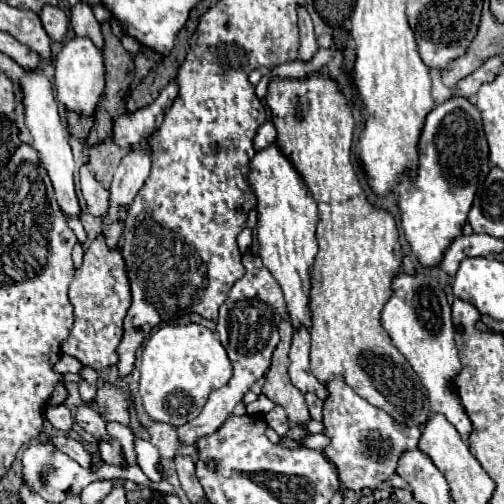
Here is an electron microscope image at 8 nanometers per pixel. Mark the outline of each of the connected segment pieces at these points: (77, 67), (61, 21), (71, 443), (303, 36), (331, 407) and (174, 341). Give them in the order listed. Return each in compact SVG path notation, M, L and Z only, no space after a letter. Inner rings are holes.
M72 38L64 42L62 50L56 54L56 98L68 108L78 114L92 114L100 94L104 90L104 62L102 52L92 44L88 38Z
M46 4L42 8L42 12L40 12L40 20L42 20L42 26L44 26L46 34L54 42L62 42L64 40L66 30L68 30L68 18L66 18L66 14L60 8Z
M48 436L46 442L56 444L56 448L60 448L60 452L68 454L72 460L76 460L84 468L88 468L90 462L92 462L90 454L82 448L82 444L78 440L74 440L74 438L70 438L70 436Z
M298 6L298 28L300 28L300 50L298 50L298 58L300 60L310 60L316 50L316 36L314 36L314 26L310 20L310 14L306 10L306 6Z
M334 376L324 386L328 388L328 400L324 402L322 410L322 434L330 438L324 454L336 464L344 488L354 492L376 490L388 482L392 474L396 474L396 460L400 460L400 452L404 452L404 448L417 448L420 428L398 424L392 420L392 416L388 416L388 412L368 404L368 400L358 396L342 376Z
M162 324L144 344L140 362L140 394L144 410L152 420L174 426L194 420L212 390L222 388L232 378L232 364L218 336L200 324Z

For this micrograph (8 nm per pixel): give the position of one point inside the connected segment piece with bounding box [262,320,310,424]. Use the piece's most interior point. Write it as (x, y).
(278, 388)

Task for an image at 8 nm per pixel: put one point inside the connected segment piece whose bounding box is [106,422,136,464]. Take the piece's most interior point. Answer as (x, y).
(120, 434)

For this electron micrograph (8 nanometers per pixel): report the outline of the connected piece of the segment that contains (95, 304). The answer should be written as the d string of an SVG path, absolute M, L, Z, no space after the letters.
M98 234L84 252L84 264L76 270L68 298L74 306L74 328L62 344L62 354L74 356L82 366L90 366L98 372L116 366L116 348L124 336L122 322L132 302L132 290L120 248L108 248L108 244L104 244L104 236Z

